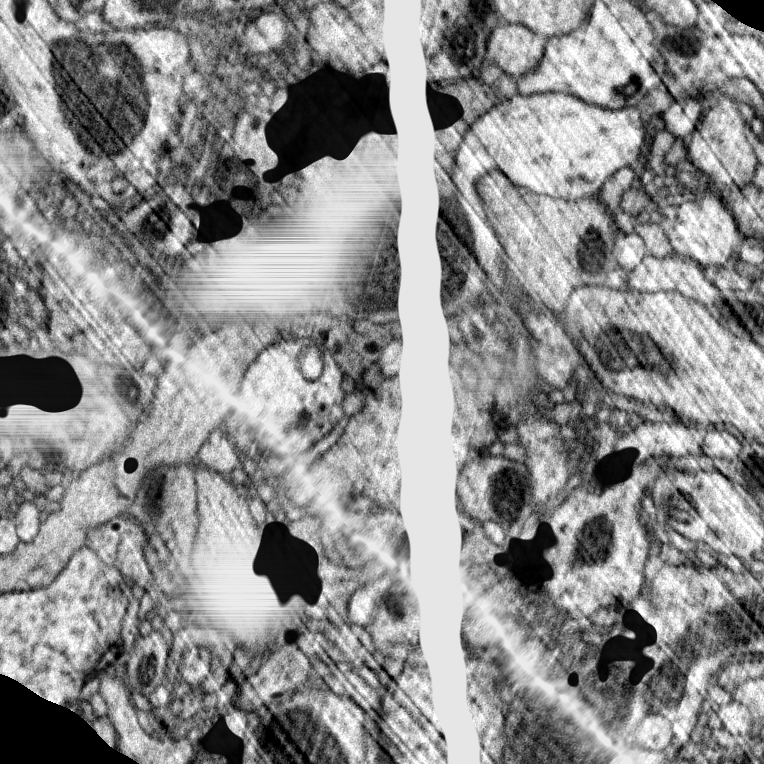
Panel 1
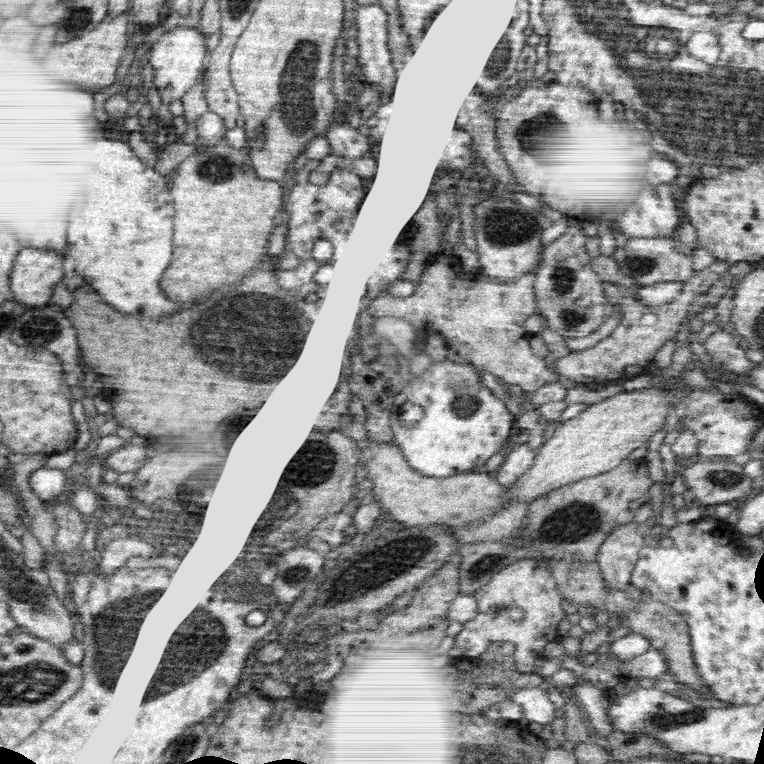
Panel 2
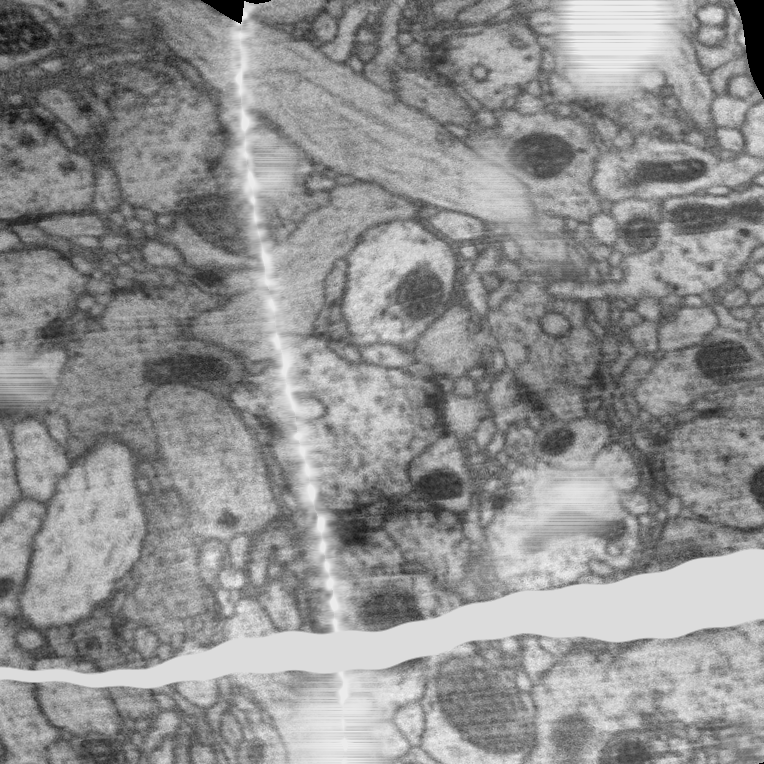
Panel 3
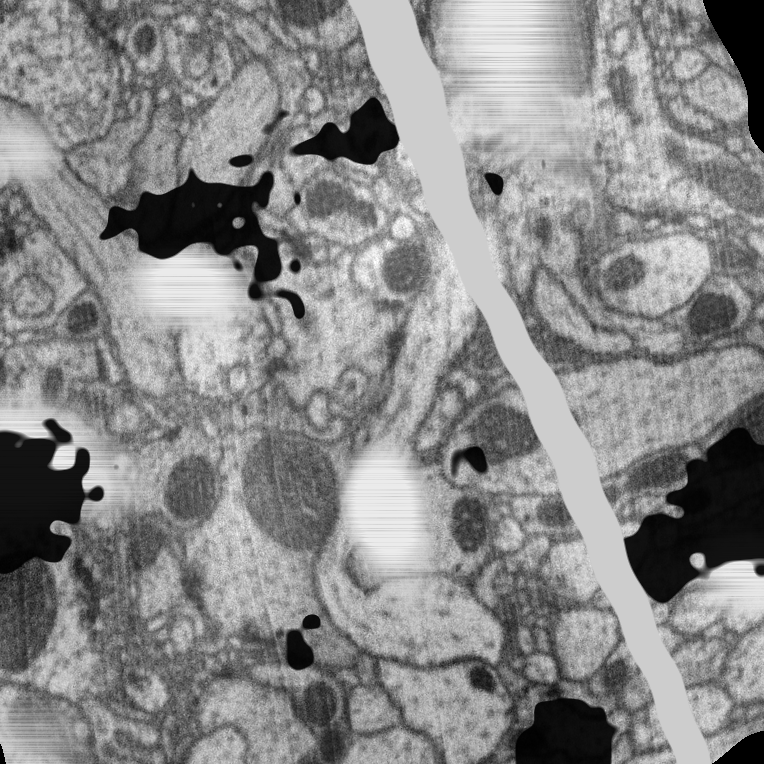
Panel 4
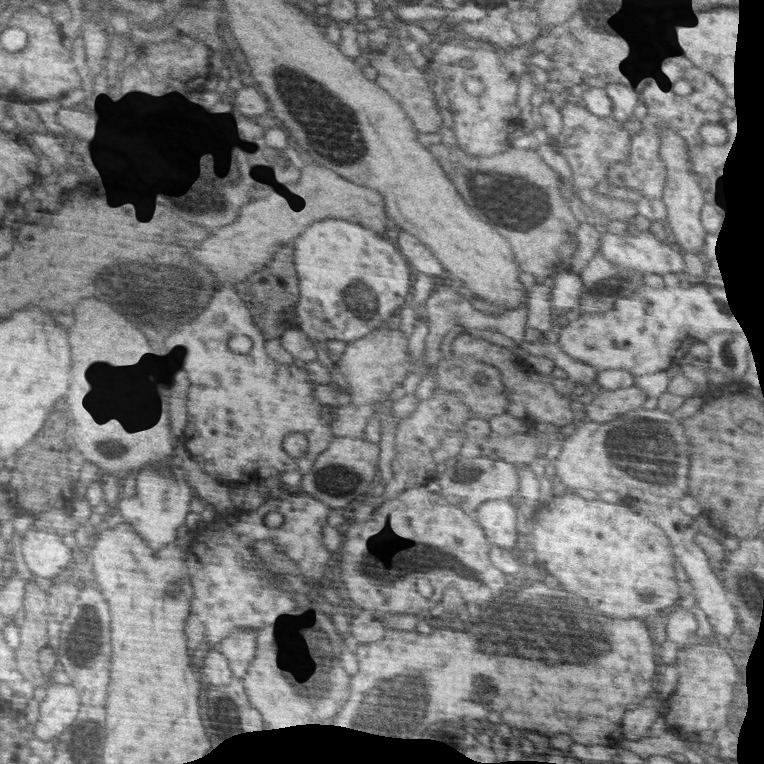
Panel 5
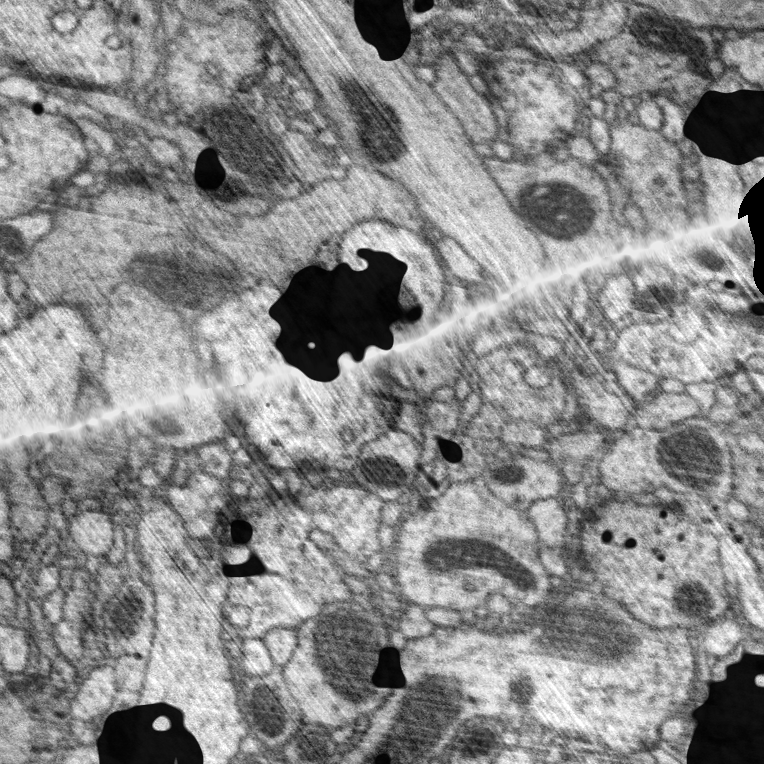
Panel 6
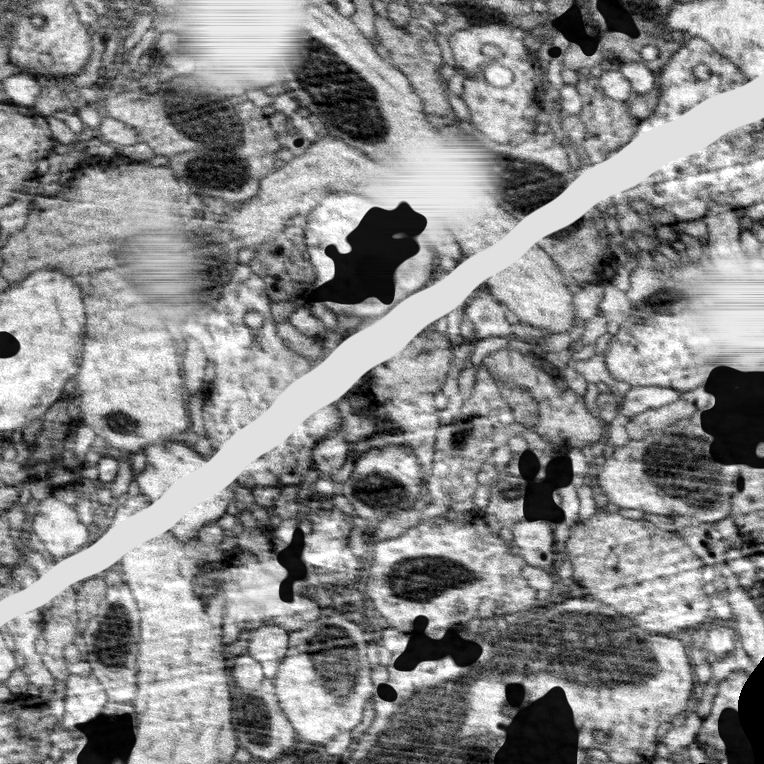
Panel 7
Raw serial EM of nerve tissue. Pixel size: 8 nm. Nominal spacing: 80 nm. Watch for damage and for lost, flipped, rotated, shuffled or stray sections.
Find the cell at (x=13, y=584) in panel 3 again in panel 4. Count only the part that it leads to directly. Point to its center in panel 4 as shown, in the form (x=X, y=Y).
(x=464, y=707)

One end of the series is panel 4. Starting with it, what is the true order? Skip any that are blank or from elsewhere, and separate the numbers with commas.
4, 1, 2, 7, 5, 6, 3

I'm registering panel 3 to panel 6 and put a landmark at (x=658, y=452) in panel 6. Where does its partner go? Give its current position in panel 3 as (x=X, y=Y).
(x=697, y=366)

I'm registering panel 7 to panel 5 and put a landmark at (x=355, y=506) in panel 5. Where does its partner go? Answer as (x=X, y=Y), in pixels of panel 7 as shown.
(x=391, y=520)

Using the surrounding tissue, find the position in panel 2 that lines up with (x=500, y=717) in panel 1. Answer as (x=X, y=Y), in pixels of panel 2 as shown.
(x=735, y=174)

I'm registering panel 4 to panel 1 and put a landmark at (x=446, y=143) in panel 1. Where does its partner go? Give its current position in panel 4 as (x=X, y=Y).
(x=311, y=607)

